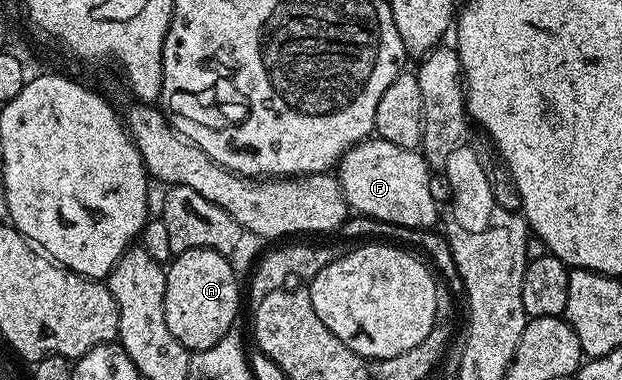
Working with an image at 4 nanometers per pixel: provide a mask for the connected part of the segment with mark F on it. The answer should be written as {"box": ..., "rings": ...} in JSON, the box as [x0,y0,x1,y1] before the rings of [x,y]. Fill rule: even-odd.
{"box":[337,138,441,230],"rings":[[[378,138],[354,144],[337,165],[337,179],[348,209],[396,228],[431,230],[440,223],[441,204],[439,208],[431,193],[431,175],[432,169],[422,151],[393,146],[393,142]]]}

